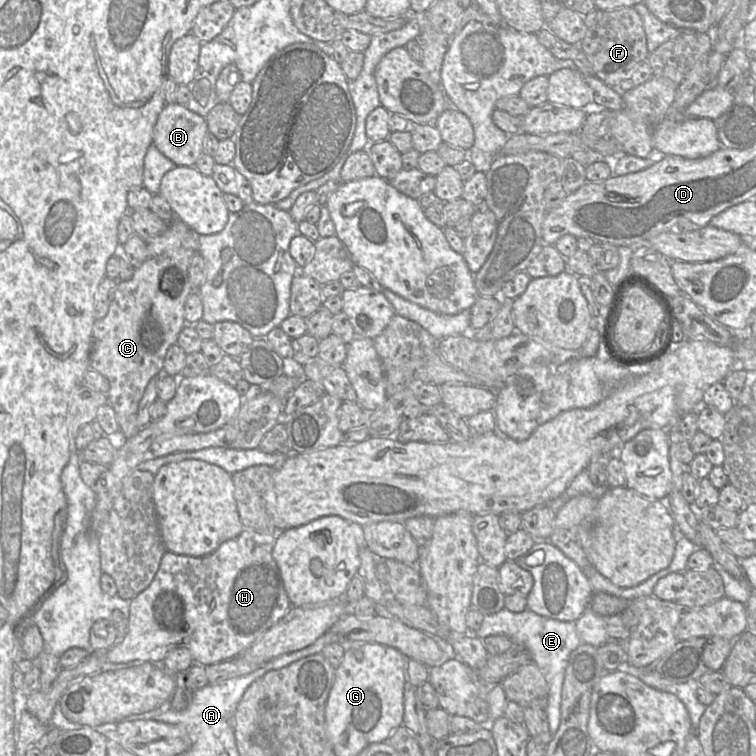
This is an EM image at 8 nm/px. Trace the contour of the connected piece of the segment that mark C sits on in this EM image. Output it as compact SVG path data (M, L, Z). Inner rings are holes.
M174 217L169 221L167 229L161 235L147 242L147 257L138 268L135 268L132 278L128 281L117 281L107 315L94 323L90 367L109 381L108 404L111 404L115 411L120 426L120 440L132 438L139 432L137 426L139 402L149 382L154 377L164 374L163 364L166 352L171 345L177 342L180 331L186 325L184 306L187 297L193 292L188 279L188 267L192 258L200 254L198 236L178 218ZM169 268L173 268L177 272L179 294L176 296L170 296L160 288L161 277Z

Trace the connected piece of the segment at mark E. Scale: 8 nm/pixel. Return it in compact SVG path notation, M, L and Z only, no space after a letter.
M504 607L497 613L484 615L480 627L474 634L480 639L490 635L505 635L511 638L515 645L523 645L530 652L532 660L539 667L548 684L547 716L550 734L554 736L560 724L562 687L569 657L571 652L582 643L575 622L547 618L529 609L514 613Z

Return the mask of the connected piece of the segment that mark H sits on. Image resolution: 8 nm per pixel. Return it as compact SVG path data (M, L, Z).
M244 528L244 530L237 537L223 542L213 553L211 553L209 555L205 555L205 556L201 556L201 557L193 557L193 556L187 556L187 555L178 555L173 552L166 551L161 559L159 569L158 569L154 579L150 583L150 585L146 589L144 589L142 592L140 592L137 596L135 596L133 599L131 599L131 601L130 601L130 614L129 614L129 618L128 618L128 633L125 636L125 638L123 639L123 641L117 642L111 648L109 648L108 650L104 651L104 652L93 652L93 653L102 653L102 658L104 659L105 662L114 663L114 664L126 663L126 662L130 662L130 661L134 661L134 660L152 662L152 661L163 661L165 659L165 657L167 656L167 654L172 649L174 649L176 647L186 647L192 653L193 658L194 658L194 663L201 664L203 666L208 666L210 664L219 663L219 662L222 662L222 661L225 661L225 660L228 660L228 659L231 659L231 658L234 658L234 657L241 655L258 637L260 637L266 630L271 628L282 617L284 617L286 615L286 613L288 612L288 610L292 606L292 604L288 598L288 595L285 591L284 584L283 584L282 577L281 577L279 568L277 566L277 563L275 562L275 560L273 559L273 556L272 556L272 550L273 550L273 547L275 544L276 537L277 537L276 533L259 533L259 532Z

